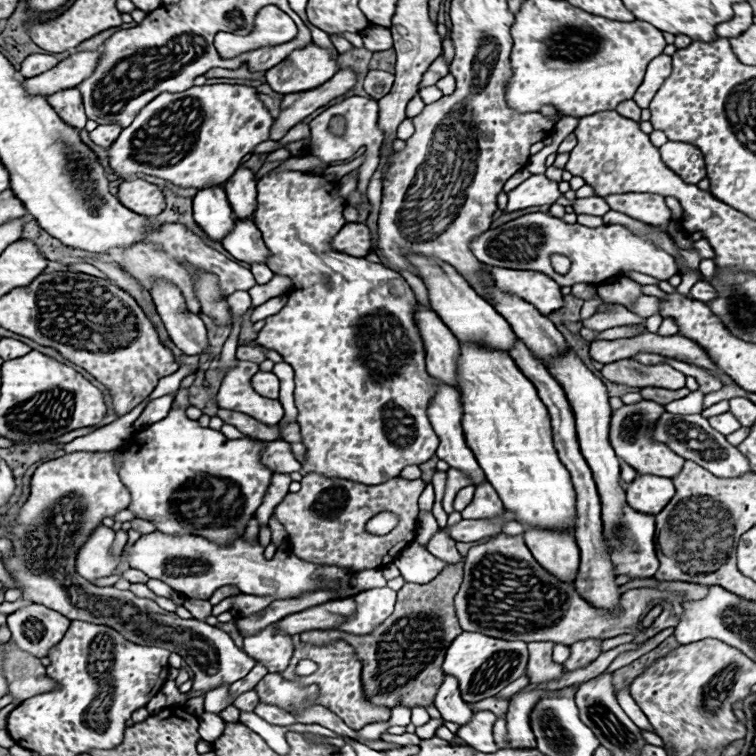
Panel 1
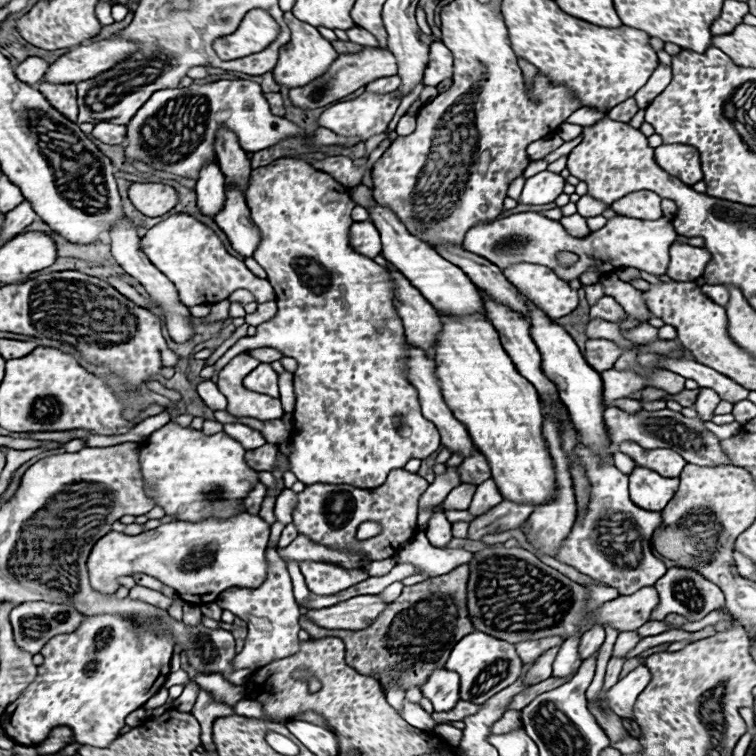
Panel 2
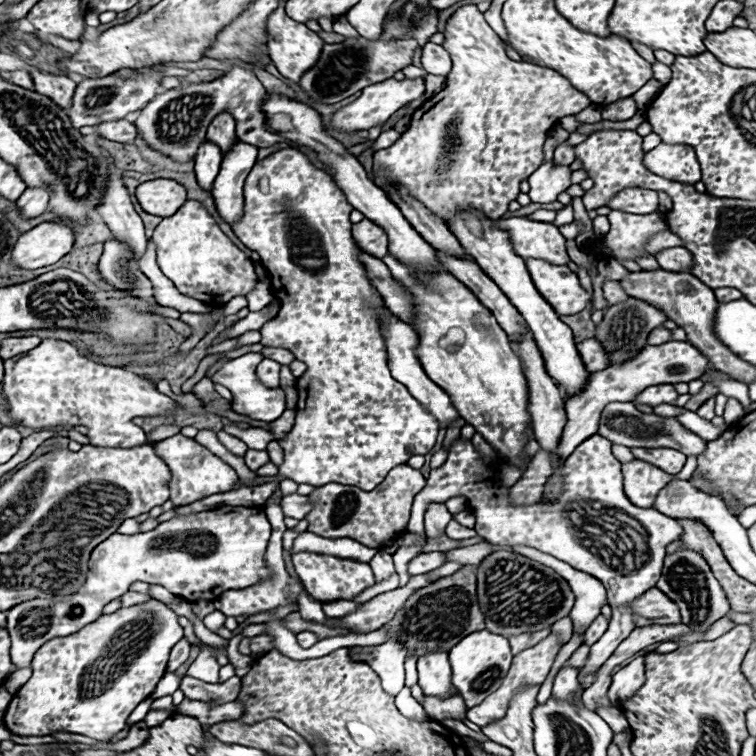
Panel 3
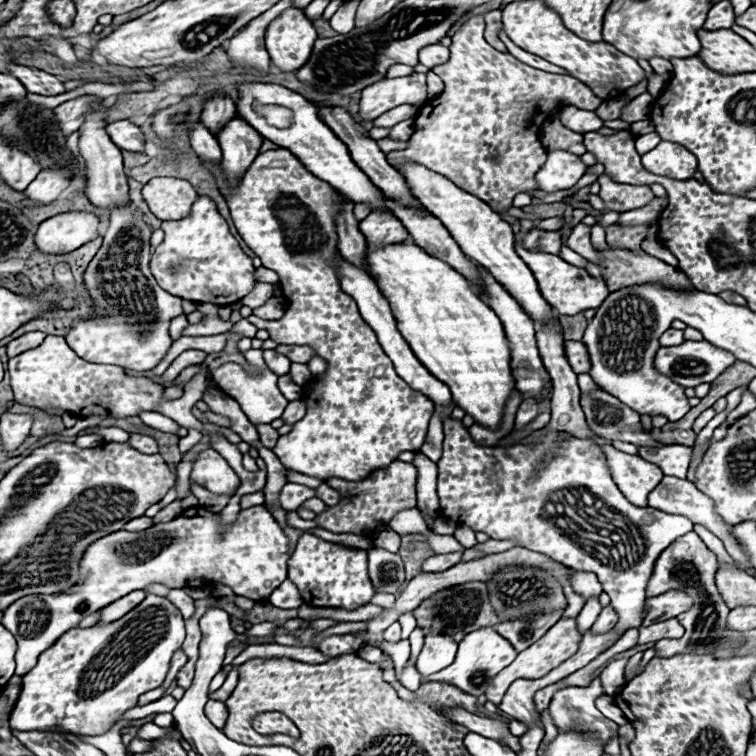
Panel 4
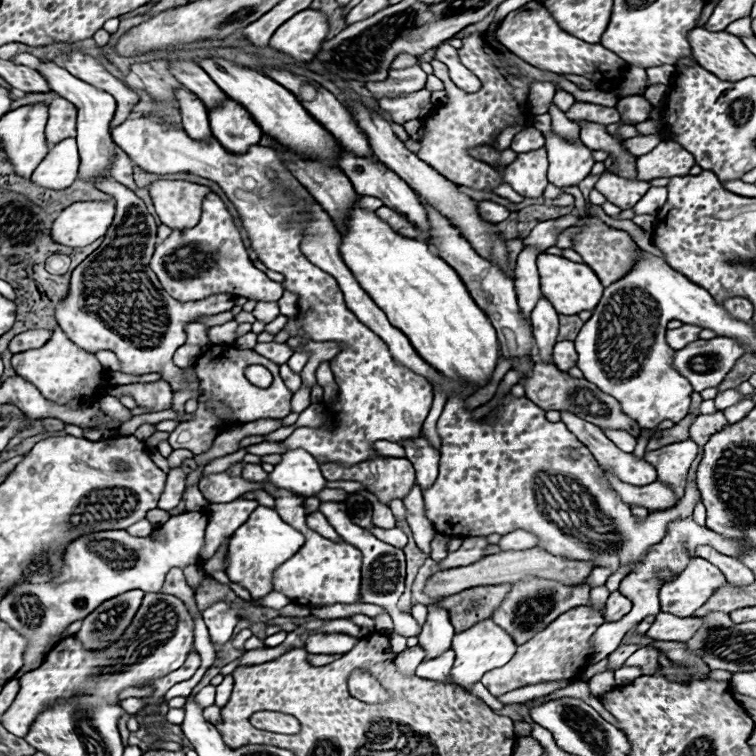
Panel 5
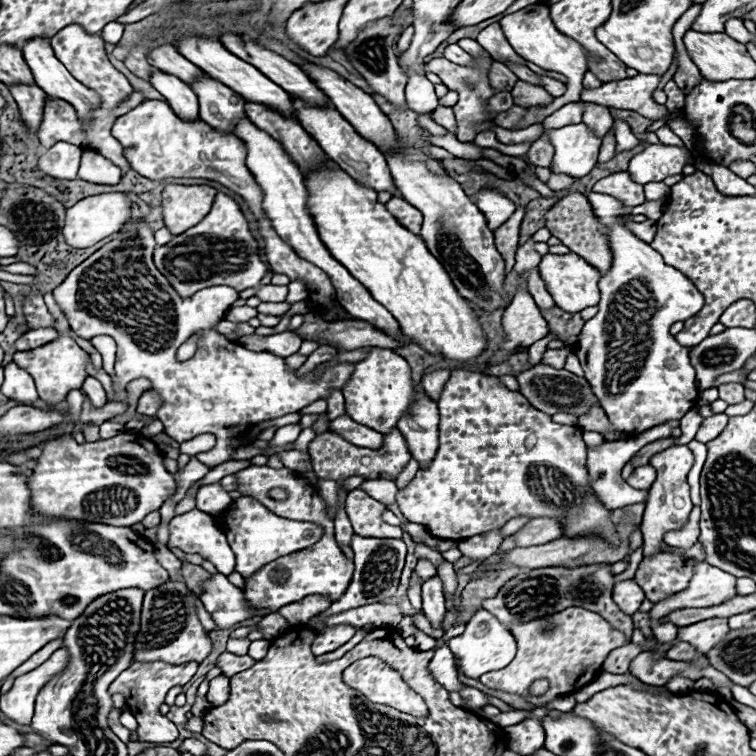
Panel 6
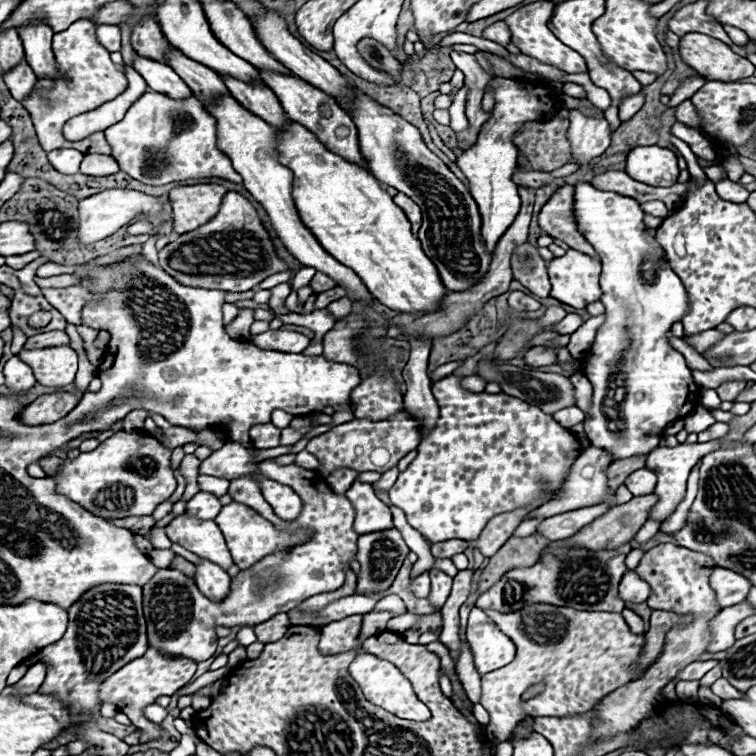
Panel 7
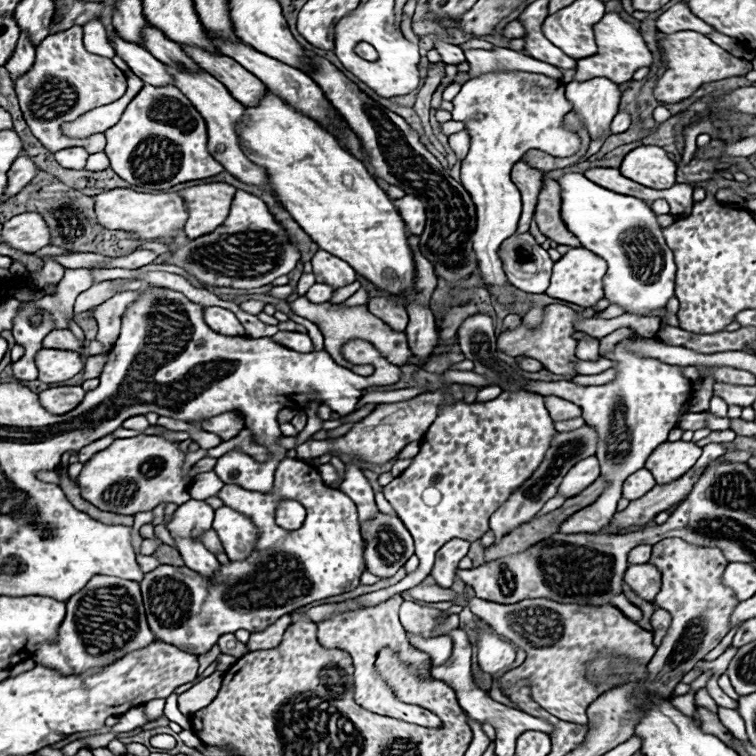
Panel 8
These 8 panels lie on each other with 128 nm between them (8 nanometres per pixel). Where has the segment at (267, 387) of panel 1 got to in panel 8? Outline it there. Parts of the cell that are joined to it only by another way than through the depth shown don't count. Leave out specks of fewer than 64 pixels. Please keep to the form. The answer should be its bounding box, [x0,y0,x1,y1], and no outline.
[272,332,314,352]

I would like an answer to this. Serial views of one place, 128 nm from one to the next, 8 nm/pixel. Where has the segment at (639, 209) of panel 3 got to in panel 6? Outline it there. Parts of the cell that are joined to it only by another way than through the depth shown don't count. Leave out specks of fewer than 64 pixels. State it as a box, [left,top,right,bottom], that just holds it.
[592,172,646,208]

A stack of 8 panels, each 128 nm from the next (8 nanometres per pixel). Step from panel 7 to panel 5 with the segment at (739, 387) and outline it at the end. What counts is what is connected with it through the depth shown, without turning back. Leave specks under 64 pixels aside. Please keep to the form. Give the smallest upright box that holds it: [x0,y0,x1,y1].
[714,388,742,410]

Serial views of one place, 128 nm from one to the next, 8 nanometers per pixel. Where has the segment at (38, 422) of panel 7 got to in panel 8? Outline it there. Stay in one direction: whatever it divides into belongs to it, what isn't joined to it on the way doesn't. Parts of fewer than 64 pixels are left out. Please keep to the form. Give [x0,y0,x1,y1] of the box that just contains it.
[40,386,86,414]

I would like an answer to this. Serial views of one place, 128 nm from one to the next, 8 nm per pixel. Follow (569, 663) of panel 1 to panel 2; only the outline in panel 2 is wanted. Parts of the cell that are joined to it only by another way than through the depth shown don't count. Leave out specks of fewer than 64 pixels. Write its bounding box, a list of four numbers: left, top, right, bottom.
[578,628,604,660]

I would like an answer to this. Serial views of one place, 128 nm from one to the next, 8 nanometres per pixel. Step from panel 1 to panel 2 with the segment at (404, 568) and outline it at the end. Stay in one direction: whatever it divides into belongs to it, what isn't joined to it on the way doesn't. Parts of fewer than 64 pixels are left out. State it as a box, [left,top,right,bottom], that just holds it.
[394,530,472,578]

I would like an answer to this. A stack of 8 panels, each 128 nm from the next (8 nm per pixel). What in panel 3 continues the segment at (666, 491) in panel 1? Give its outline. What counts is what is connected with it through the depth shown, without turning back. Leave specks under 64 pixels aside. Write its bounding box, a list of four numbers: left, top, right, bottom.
[622,458,696,508]

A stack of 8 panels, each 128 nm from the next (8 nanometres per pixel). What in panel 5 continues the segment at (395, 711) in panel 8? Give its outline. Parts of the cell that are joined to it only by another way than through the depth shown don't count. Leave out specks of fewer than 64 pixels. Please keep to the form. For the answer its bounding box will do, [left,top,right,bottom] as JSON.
[306,634,390,704]

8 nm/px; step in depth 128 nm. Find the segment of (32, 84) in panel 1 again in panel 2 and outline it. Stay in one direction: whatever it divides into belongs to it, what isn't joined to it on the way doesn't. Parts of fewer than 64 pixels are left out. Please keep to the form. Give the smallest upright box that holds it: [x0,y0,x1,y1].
[44,36,136,84]

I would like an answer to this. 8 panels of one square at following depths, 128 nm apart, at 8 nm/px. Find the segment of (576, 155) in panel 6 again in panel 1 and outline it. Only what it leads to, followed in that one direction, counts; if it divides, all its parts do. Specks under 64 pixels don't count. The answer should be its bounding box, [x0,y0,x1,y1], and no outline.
[504,174,562,212]

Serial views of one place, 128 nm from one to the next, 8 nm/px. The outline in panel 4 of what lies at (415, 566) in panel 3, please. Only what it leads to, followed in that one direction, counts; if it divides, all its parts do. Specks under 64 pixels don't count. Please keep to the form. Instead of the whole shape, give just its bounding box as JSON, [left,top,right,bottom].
[422,552,462,572]

